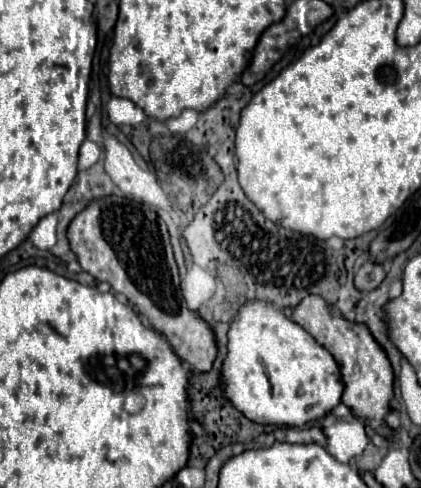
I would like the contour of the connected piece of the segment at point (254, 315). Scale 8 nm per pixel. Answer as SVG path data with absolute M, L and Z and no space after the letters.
M249 300L233 316L227 330L227 358L223 360L219 382L223 398L227 398L235 410L257 424L301 428L307 422L325 416L341 402L341 374L337 372L337 362L333 356L329 356L329 352L321 348L313 336L305 332L305 328L265 300Z

